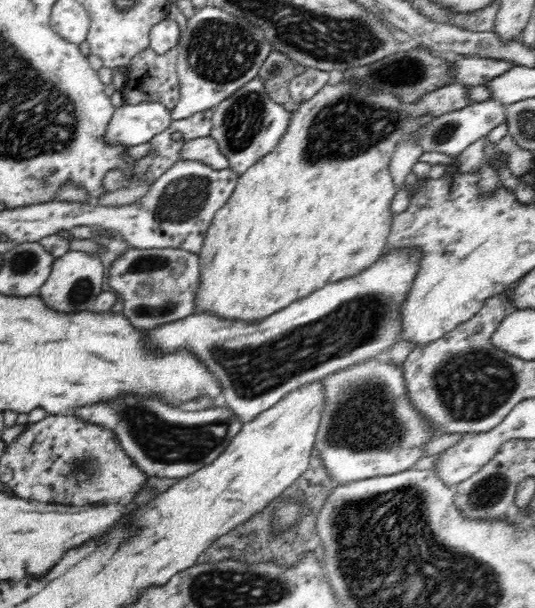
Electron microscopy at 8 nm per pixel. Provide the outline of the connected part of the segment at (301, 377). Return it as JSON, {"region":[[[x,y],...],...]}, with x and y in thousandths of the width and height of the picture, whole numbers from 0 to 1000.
{"region":[[[735,411],[708,424],[682,447],[600,472],[574,490],[563,490],[559,497],[551,495],[544,503],[488,526],[488,533],[413,526],[376,513],[265,541],[265,559],[277,579],[323,582],[331,576],[351,576],[366,586],[402,622],[409,622],[406,628],[413,632],[421,669],[428,669],[454,696],[469,694],[471,688],[508,669],[548,638],[589,623],[607,623],[619,612],[628,613],[664,597],[686,594],[708,581],[723,581],[748,544],[744,505],[768,470],[787,428],[791,424],[781,411]]]}

